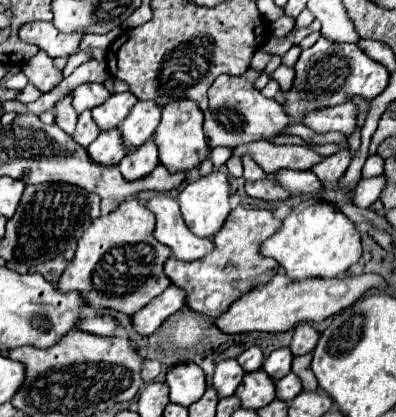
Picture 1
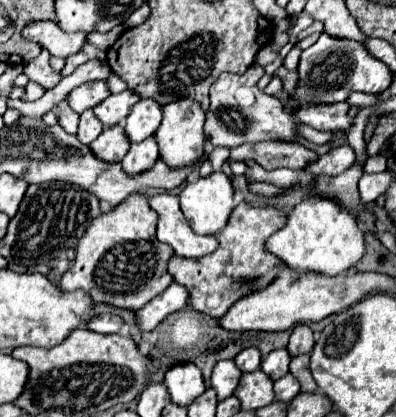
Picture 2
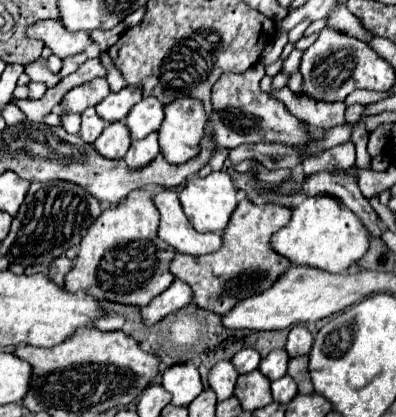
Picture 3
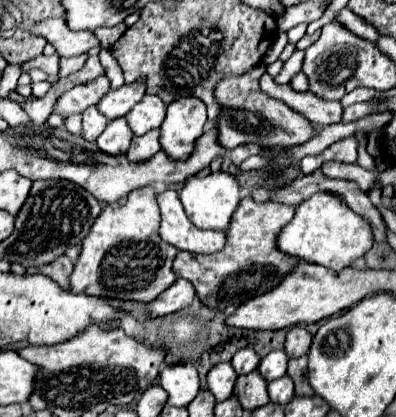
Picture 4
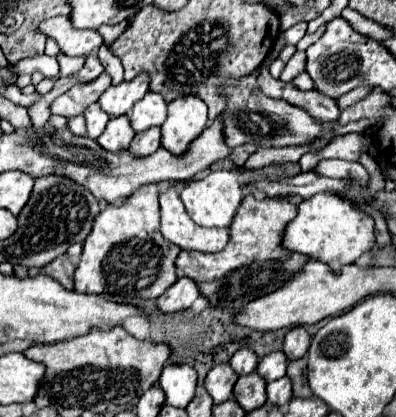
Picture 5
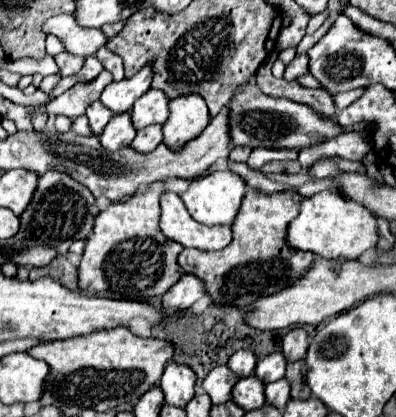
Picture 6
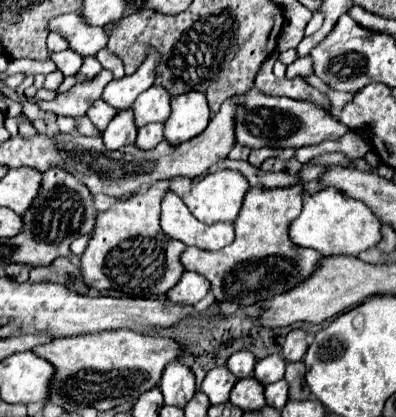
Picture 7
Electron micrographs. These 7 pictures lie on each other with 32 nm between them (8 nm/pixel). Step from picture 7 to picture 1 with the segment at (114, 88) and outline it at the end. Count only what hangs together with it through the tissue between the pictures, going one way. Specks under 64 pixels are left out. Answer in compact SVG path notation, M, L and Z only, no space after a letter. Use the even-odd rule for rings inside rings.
M122 92L122 94L114 94L110 96L104 104L92 108L92 118L96 122L96 126L106 132L106 130L114 130L122 124L122 120L128 116L130 108L138 102L138 98L132 92Z

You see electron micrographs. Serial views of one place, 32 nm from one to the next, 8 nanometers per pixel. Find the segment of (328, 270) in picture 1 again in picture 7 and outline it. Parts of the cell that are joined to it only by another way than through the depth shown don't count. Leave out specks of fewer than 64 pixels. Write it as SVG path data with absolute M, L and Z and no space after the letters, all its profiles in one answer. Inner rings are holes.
M324 188L318 194L304 196L300 216L290 224L290 240L300 248L318 250L322 256L358 256L380 242L380 220L360 200L348 198L336 188Z

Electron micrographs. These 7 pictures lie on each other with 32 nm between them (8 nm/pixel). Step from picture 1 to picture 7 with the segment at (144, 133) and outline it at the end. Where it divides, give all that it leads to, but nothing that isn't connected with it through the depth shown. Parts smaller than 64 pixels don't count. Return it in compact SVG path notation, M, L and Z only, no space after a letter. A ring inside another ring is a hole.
M152 86L138 96L132 110L138 128L152 122L164 122L170 116L170 94L160 86Z

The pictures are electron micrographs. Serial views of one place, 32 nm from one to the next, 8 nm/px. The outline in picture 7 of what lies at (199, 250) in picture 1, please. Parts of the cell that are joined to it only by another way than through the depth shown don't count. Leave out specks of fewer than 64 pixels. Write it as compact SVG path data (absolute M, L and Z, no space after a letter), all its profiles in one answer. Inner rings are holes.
M168 192L162 198L160 226L168 238L180 240L186 246L196 246L200 250L222 250L234 240L234 228L228 222L218 222L206 226L198 222L186 208L180 196Z

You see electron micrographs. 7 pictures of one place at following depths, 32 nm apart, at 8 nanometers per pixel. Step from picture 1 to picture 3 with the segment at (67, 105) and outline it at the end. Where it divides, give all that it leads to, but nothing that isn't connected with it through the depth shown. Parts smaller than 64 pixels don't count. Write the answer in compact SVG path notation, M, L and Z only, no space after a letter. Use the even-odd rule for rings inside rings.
M62 112L62 126L66 128L68 134L78 134L80 132L80 114L74 112Z

